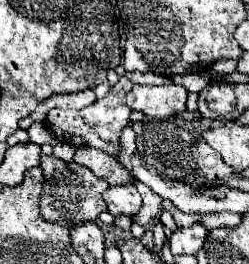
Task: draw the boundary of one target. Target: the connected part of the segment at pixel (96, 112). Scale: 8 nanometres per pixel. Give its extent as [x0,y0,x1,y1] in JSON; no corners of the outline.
[45,77,133,155]

